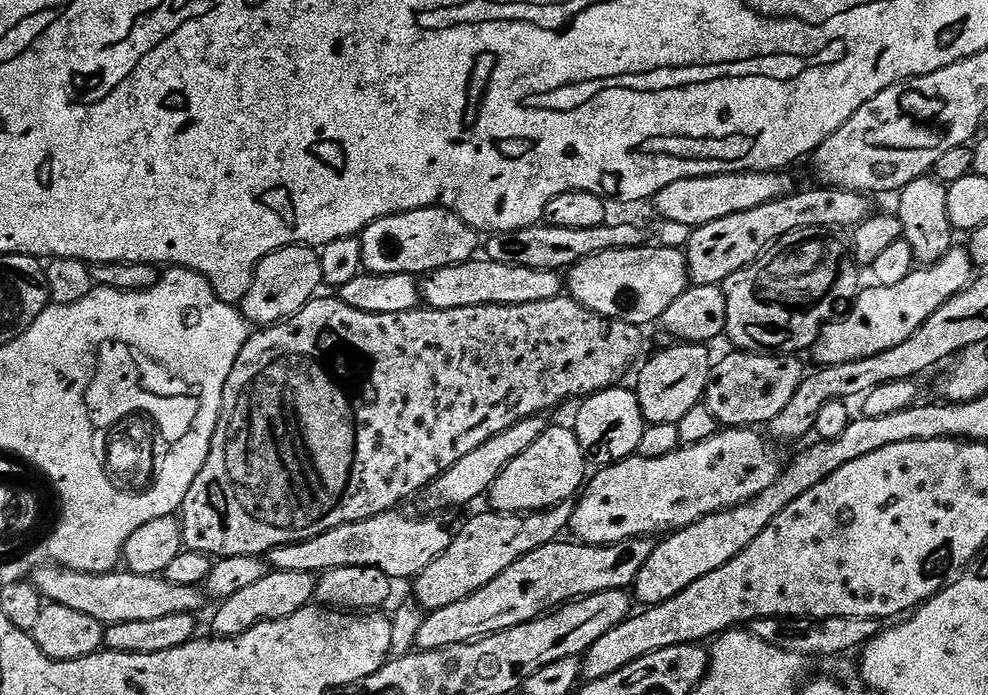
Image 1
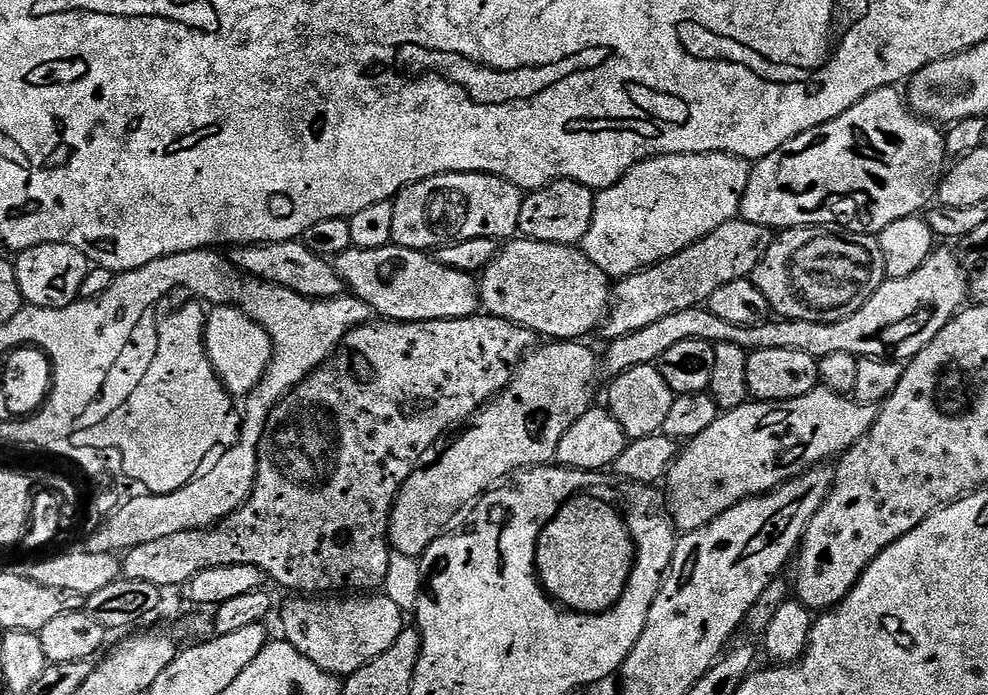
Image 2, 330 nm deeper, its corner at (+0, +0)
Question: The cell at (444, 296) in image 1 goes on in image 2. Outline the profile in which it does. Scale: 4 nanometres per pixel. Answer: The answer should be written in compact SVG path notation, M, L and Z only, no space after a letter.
M389 246L378 250L348 248L335 257L336 272L344 279L347 291L361 304L367 304L377 317L388 322L411 322L414 320L465 320L481 311L480 289L473 273L454 270L440 263L439 259L428 260L429 253L415 248Z

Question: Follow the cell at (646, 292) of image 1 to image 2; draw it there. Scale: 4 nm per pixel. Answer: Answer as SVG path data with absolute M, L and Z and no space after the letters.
M513 239L505 243L488 263L479 277L478 287L480 302L487 315L508 320L513 326L529 328L537 337L551 338L556 342L576 342L587 332L595 328L597 331L610 311L610 278L579 247L567 244Z

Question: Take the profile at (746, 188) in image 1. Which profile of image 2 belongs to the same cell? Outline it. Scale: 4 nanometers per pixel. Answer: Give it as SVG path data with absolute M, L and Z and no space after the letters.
M895 87L880 88L862 97L838 118L806 130L751 169L742 201L742 216L769 230L809 226L839 226L876 236L895 220L925 211L928 192L935 193L946 172L946 136L933 121L916 115Z

